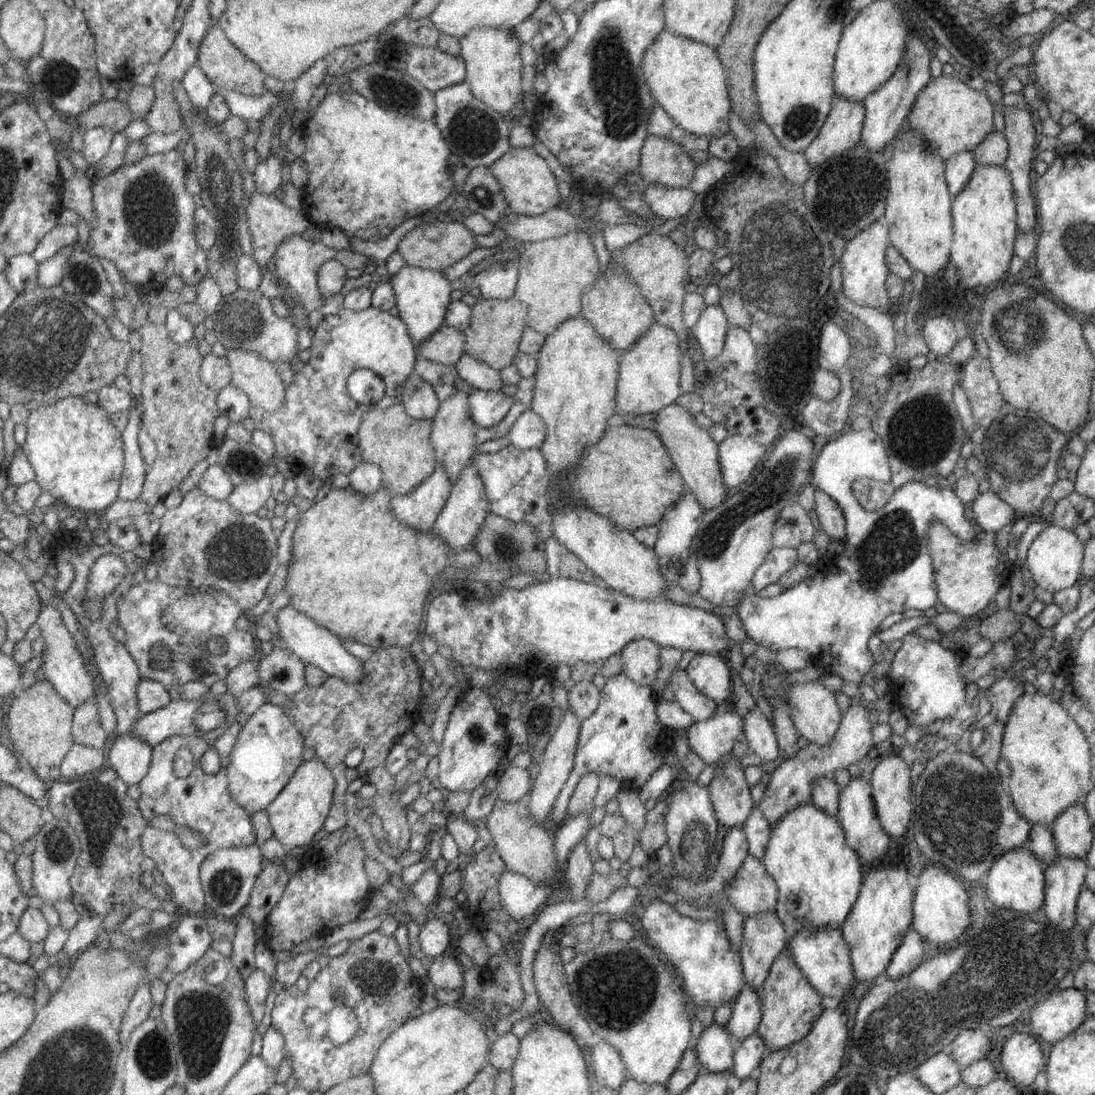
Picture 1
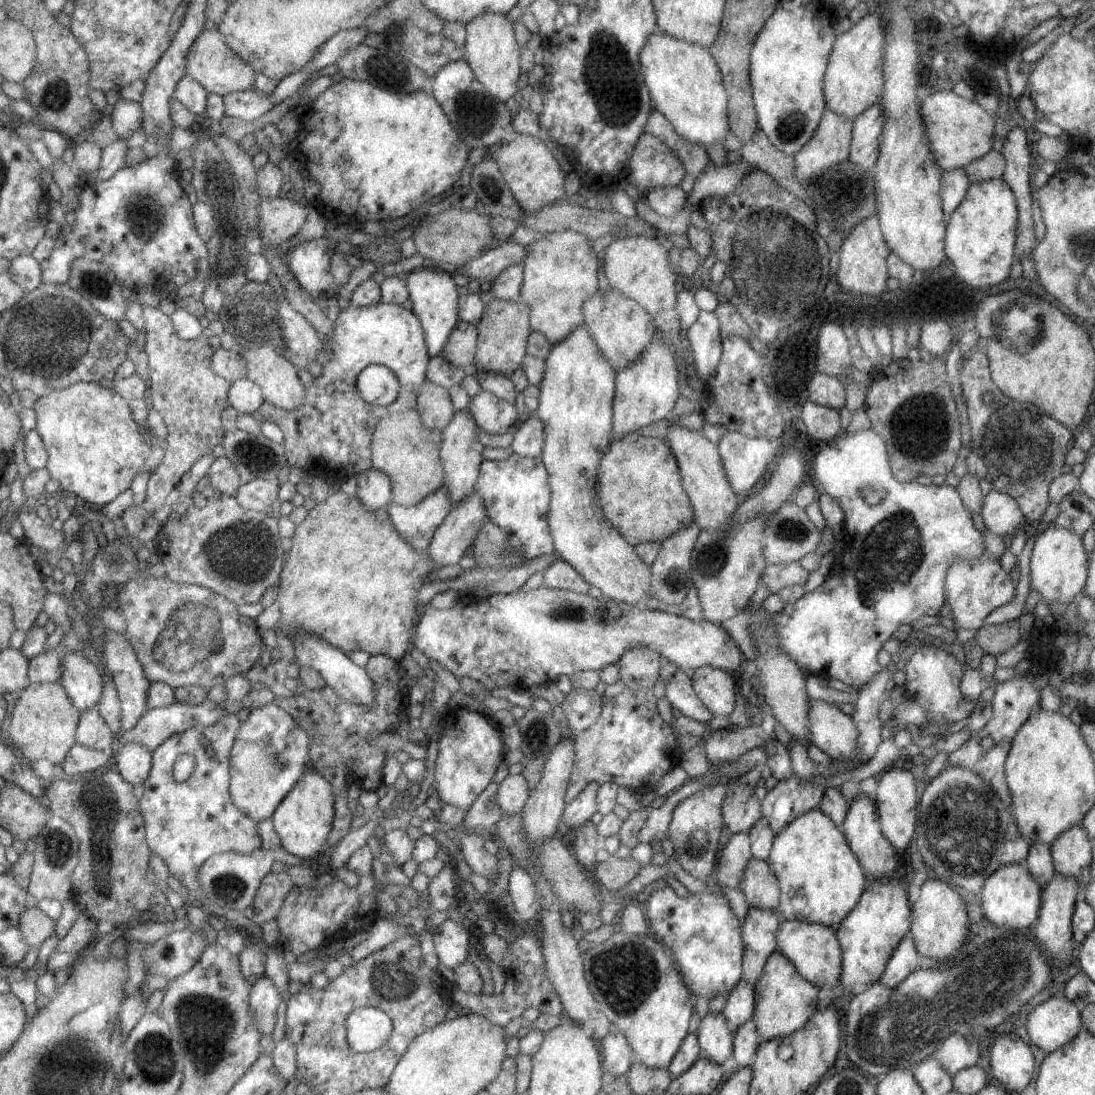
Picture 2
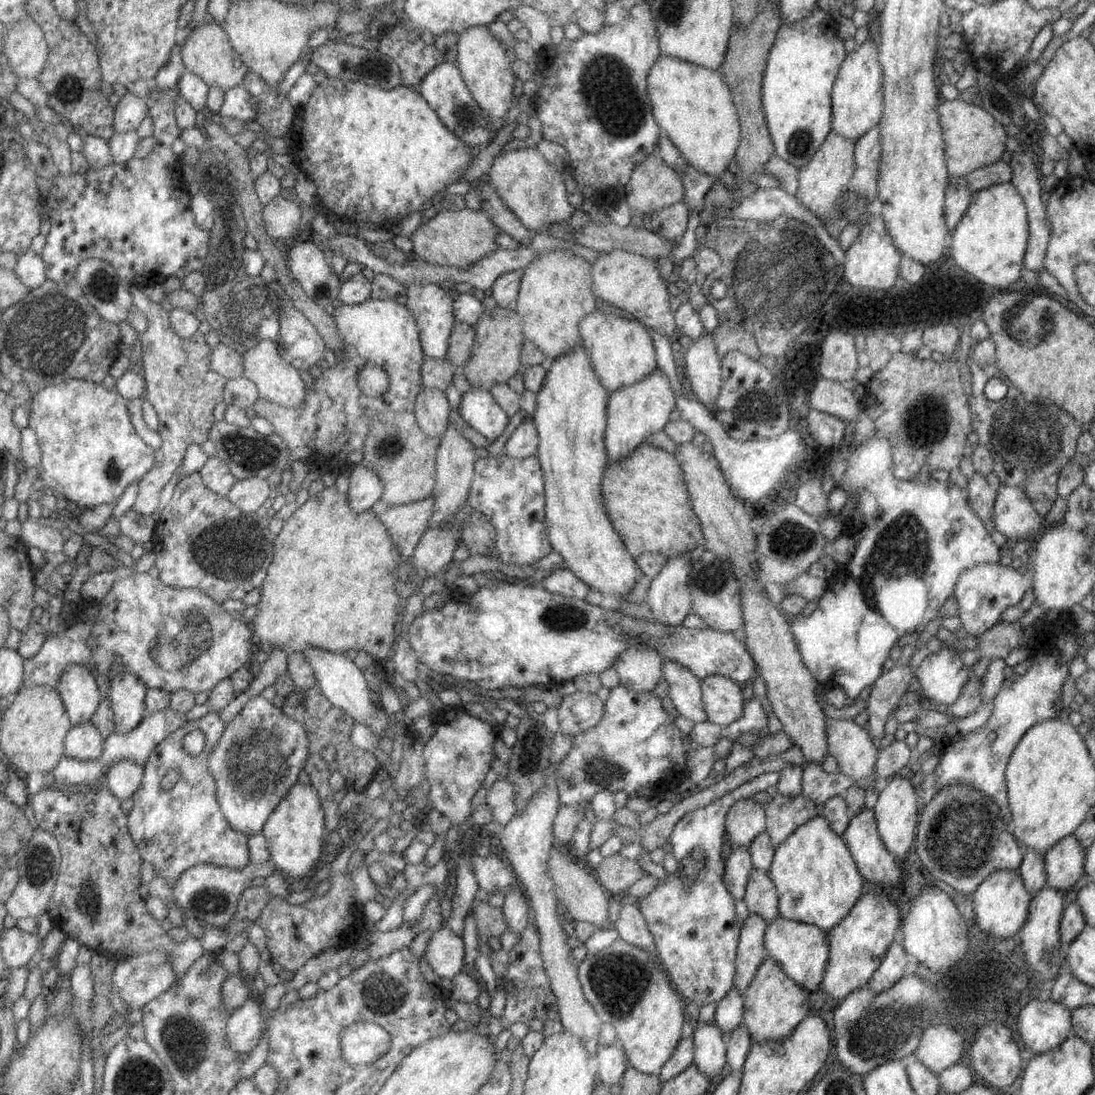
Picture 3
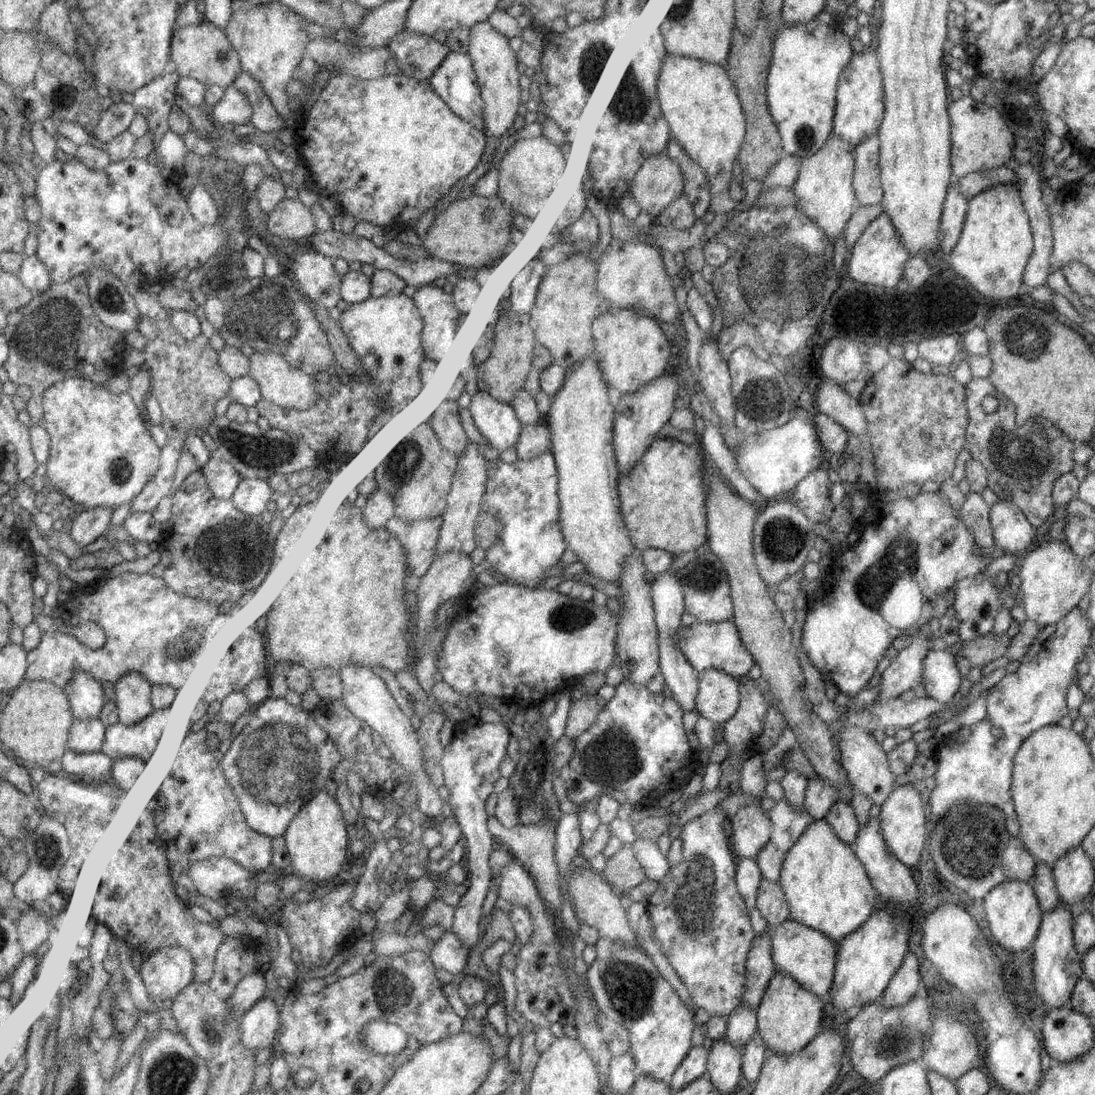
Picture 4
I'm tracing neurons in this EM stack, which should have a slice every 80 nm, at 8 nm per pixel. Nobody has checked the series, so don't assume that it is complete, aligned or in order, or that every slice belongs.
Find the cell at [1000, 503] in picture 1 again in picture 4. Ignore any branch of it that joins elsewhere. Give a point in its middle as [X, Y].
[1012, 534]

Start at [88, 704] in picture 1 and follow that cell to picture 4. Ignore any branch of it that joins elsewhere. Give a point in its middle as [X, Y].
[88, 736]

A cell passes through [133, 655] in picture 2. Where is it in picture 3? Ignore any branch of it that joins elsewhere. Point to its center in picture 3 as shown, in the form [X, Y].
[128, 692]

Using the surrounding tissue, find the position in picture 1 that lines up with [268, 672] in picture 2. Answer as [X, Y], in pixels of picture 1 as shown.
[271, 671]

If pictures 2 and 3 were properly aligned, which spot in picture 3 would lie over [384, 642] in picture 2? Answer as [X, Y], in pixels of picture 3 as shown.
[371, 636]

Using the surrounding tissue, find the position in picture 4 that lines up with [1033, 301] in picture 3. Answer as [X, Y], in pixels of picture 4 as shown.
[1030, 310]

